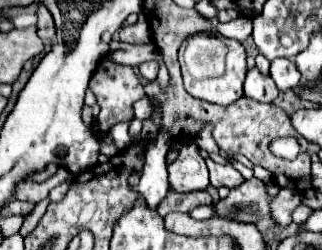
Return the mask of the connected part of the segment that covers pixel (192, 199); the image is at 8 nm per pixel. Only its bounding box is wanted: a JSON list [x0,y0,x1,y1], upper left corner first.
[158,190,212,216]

